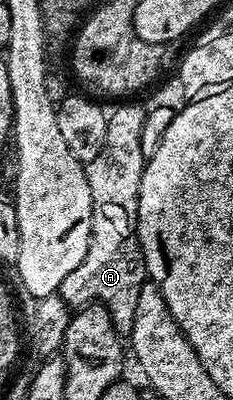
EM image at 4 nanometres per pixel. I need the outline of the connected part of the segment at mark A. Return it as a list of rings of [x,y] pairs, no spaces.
[[[126,103],[109,112],[104,147],[95,160],[85,164],[88,189],[92,193],[88,253],[84,253],[84,261],[60,281],[56,292],[71,309],[89,307],[91,303],[107,307],[114,328],[123,337],[129,336],[140,289],[148,282],[146,262],[138,244],[138,190],[147,161],[140,153],[140,129],[144,129],[146,112],[147,108],[138,103]]]

